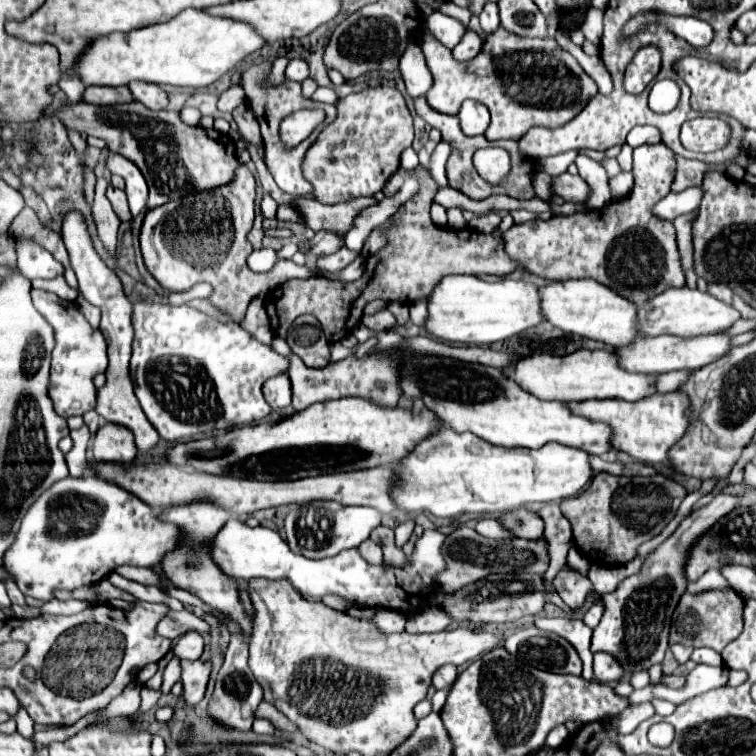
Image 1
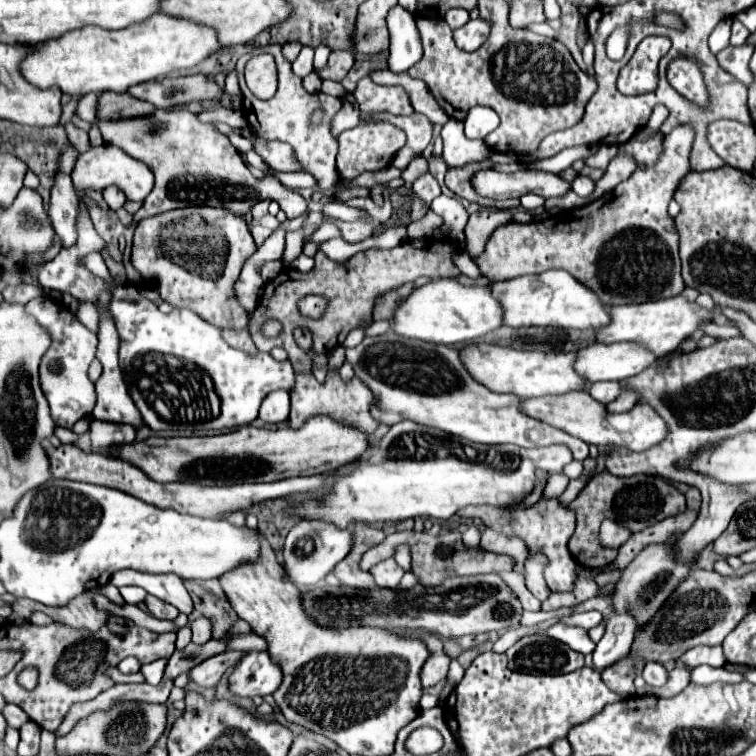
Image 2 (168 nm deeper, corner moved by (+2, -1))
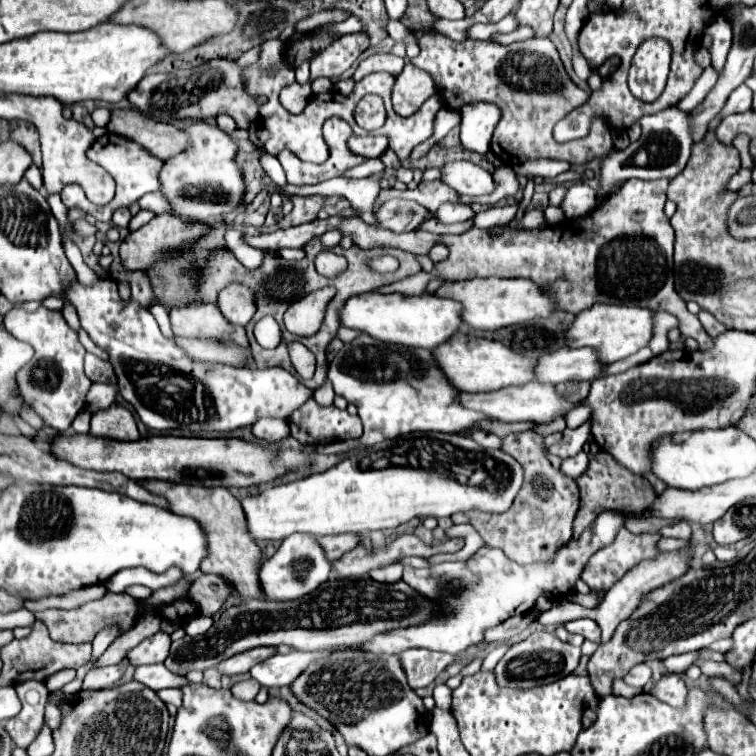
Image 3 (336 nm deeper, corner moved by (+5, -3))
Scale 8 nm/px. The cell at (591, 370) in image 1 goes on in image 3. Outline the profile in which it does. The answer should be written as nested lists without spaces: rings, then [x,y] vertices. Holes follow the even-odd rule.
[[[458,333],[450,341],[442,343],[434,349],[434,355],[448,379],[454,387],[466,393],[482,393],[482,391],[496,391],[504,387],[522,387],[524,383],[534,381],[534,367],[536,359],[524,357],[500,341],[480,339],[480,337],[468,337],[466,333]]]

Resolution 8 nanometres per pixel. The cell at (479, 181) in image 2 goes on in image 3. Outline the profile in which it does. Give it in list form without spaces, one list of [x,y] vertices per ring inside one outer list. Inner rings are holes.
[[[450,161],[442,167],[442,179],[460,195],[490,195],[496,189],[492,173],[470,161]]]

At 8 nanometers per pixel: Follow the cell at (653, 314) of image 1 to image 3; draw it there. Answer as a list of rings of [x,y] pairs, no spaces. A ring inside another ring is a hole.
[[[596,303],[590,309],[584,309],[576,315],[576,321],[566,333],[568,347],[594,347],[604,359],[604,365],[626,359],[640,349],[648,347],[654,335],[654,311],[646,307],[628,307],[628,305],[606,305]]]

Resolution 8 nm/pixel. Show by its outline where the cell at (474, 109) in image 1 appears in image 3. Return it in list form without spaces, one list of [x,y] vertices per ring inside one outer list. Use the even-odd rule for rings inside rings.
[[[472,103],[464,105],[460,113],[462,113],[460,125],[462,147],[482,155],[488,153],[494,127],[500,121],[500,109],[492,103]]]

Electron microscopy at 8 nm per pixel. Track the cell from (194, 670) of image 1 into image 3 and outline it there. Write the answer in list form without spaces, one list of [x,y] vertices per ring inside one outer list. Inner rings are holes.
[[[256,647],[256,649],[248,649],[240,655],[232,655],[224,661],[220,661],[216,665],[216,669],[222,673],[222,675],[238,675],[238,673],[246,673],[250,671],[250,667],[254,667],[256,663],[268,659],[270,655],[274,655],[276,649],[274,647]]]

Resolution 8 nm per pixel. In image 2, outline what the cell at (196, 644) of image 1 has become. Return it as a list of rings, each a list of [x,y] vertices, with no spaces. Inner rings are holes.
[[[199,617],[195,621],[191,621],[191,631],[193,631],[193,643],[197,645],[203,645],[211,639],[211,633],[213,633],[213,625],[207,617]]]

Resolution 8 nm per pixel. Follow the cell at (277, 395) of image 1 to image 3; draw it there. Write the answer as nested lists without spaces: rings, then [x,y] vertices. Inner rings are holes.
[[[258,419],[252,425],[252,433],[266,441],[280,441],[288,435],[288,423],[284,419]]]

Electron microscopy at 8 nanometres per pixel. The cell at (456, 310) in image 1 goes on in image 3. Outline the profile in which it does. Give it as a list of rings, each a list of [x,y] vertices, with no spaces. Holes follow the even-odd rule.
[[[362,293],[356,297],[350,297],[342,311],[340,311],[340,323],[344,327],[352,327],[358,331],[364,331],[372,335],[374,339],[380,339],[384,343],[396,343],[406,347],[424,347],[424,349],[436,349],[440,343],[448,341],[452,335],[456,335],[464,327],[464,319],[460,315],[462,307],[454,299],[440,297],[436,293],[428,295],[400,295],[400,293]]]

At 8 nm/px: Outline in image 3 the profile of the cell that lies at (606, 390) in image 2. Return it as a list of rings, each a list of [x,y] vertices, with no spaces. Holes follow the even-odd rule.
[[[580,405],[575,407],[565,416],[566,426],[570,429],[579,427],[591,417],[591,409],[588,406]]]

